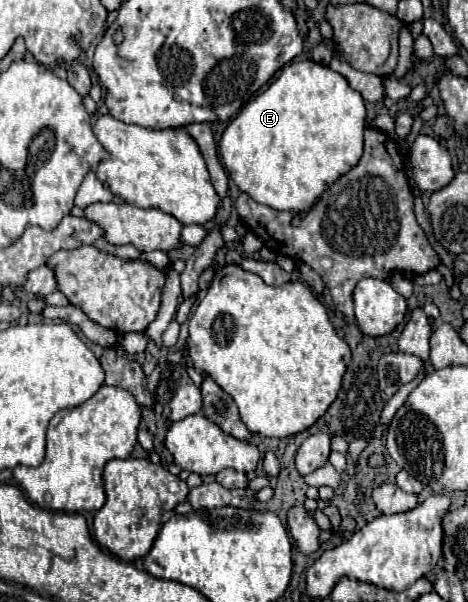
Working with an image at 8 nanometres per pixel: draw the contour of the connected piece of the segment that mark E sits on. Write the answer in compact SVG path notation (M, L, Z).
M309 59L307 61L293 61L293 63L285 65L281 69L281 75L227 125L227 129L223 131L221 141L219 141L219 151L221 151L223 167L227 169L229 177L253 201L269 205L269 207L279 209L279 211L303 211L303 209L309 209L313 205L313 201L325 189L329 189L343 173L347 173L347 171L351 171L355 167L355 163L359 161L359 157L363 153L363 129L365 129L365 105L363 105L363 97L349 87L349 83L345 81L345 77L341 77L339 73L335 73L333 69L329 69L327 65L319 65L319 63L309 61Z

